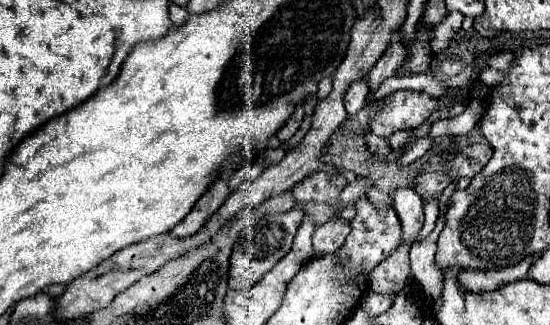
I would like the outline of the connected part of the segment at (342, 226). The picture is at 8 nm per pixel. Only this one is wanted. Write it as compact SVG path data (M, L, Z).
M333 216L333 220L326 222L316 228L312 236L312 245L315 252L327 254L327 252L335 252L343 246L347 234L349 234L349 222L339 220L339 216Z

